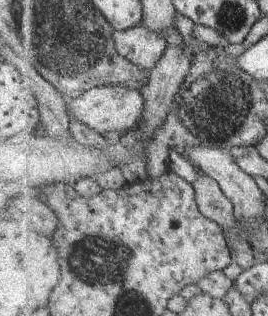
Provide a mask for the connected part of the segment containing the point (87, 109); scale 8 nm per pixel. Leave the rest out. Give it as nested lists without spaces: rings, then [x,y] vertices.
[[[124,85],[103,86],[88,89],[72,104],[72,112],[82,120],[86,126],[93,129],[93,133],[101,134],[109,130],[117,130],[121,135],[140,122],[145,111],[145,96],[138,89]]]

